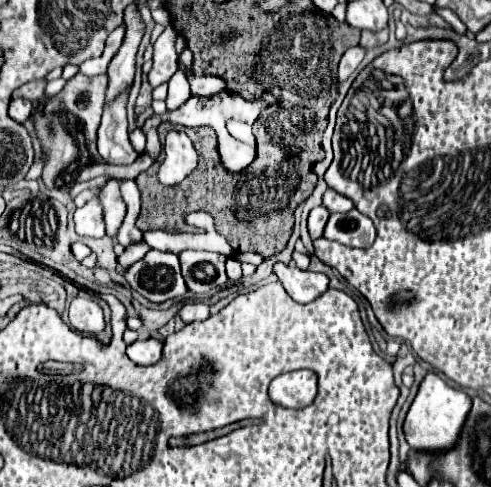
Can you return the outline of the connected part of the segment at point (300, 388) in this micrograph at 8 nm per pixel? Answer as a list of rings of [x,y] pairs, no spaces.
[[[308,369],[276,377],[270,385],[270,399],[282,407],[300,409],[316,397],[316,375]]]

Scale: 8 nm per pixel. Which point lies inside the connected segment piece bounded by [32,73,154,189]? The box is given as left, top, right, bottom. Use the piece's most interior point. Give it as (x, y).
(67, 123)

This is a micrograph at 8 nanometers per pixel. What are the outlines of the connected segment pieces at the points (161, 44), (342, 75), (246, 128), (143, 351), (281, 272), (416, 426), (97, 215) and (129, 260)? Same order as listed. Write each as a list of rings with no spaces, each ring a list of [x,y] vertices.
[[[168,25],[154,43],[154,67],[148,73],[148,81],[152,87],[158,87],[178,71],[178,51],[176,51],[176,29]]]
[[[352,47],[352,49],[348,49],[344,53],[344,57],[340,61],[340,67],[338,67],[338,79],[340,79],[340,83],[346,81],[358,69],[358,65],[364,59],[364,55],[366,55],[366,51],[362,47]]]
[[[228,120],[227,129],[235,138],[239,138],[243,142],[255,144],[255,137],[251,126],[235,120]]]
[[[146,339],[146,341],[134,341],[128,345],[126,355],[136,363],[136,365],[154,365],[162,357],[162,341],[158,339]]]
[[[276,263],[274,273],[296,303],[310,303],[328,289],[328,277],[324,273],[310,273],[284,263]]]
[[[430,371],[422,379],[418,393],[404,419],[404,435],[406,435],[408,445],[412,449],[420,449],[420,451],[422,449],[426,449],[426,451],[450,449],[460,435],[460,429],[468,417],[470,405],[472,405],[472,401],[464,391],[446,385],[434,371]]]
[[[98,197],[88,201],[88,205],[76,209],[74,213],[76,221],[76,231],[86,237],[104,237],[106,227],[104,227],[104,209]]]
[[[138,241],[138,243],[132,243],[132,245],[128,245],[126,249],[124,249],[124,253],[118,257],[118,263],[126,269],[126,267],[130,267],[132,263],[136,263],[136,261],[140,261],[146,253],[150,251],[150,245],[146,243],[146,241]]]

